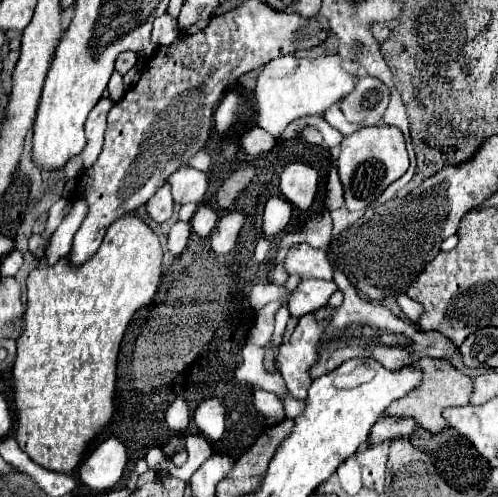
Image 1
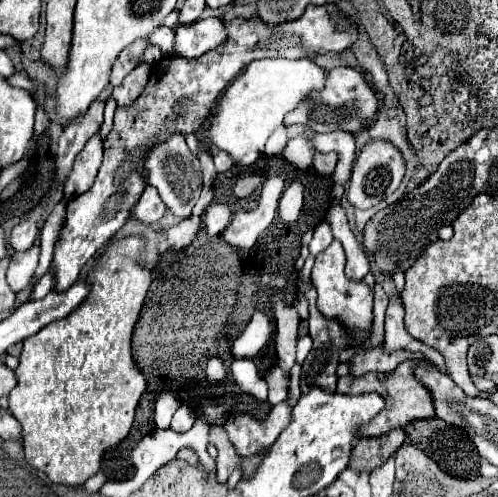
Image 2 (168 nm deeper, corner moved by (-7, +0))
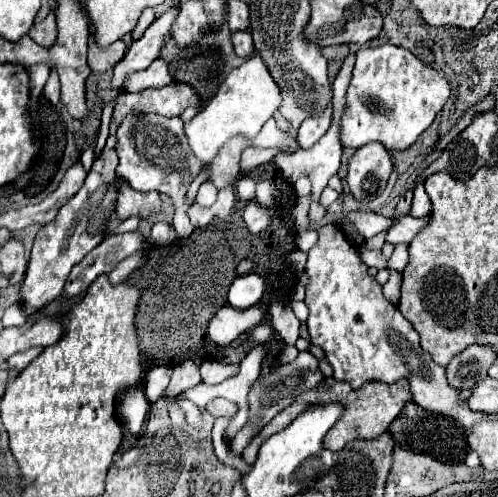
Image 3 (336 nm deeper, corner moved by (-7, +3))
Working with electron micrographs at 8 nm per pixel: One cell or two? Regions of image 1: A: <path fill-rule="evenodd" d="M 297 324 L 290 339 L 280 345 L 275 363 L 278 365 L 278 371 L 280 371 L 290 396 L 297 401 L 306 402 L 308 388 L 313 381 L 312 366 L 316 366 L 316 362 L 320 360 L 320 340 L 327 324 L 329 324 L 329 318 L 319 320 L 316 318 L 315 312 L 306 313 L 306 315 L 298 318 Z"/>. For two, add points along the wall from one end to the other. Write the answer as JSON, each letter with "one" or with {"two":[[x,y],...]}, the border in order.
{"A":"one"}

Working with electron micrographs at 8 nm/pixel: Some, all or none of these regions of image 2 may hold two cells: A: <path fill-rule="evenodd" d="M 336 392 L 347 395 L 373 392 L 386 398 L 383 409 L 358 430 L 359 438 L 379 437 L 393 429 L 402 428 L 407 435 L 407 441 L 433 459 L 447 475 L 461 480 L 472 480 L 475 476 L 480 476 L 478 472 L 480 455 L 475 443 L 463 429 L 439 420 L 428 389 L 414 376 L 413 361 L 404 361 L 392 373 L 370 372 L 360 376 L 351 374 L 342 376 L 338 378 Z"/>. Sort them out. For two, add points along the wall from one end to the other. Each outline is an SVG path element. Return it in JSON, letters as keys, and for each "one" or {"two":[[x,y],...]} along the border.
{"A":{"two":[[436,416],[413,419],[401,427]]}}

